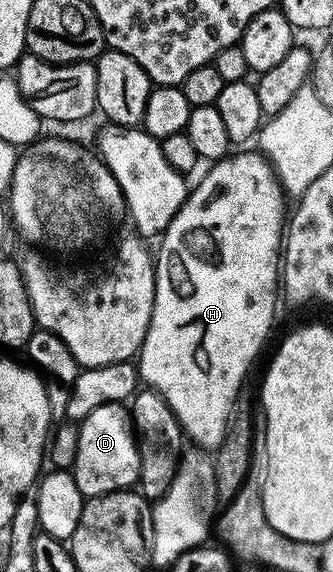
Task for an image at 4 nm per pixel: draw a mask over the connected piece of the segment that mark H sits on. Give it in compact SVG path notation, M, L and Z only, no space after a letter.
M237 151L228 157L222 157L220 161L212 162L208 166L209 174L202 179L198 185L194 184L189 190L189 197L183 203L183 207L175 215L175 219L171 219L171 223L165 228L165 232L161 234L159 238L159 244L161 244L161 250L156 250L155 253L155 272L157 275L157 282L155 283L155 299L153 300L153 314L151 315L151 323L147 327L147 335L143 339L141 344L141 352L136 358L135 364L140 377L140 380L144 382L148 388L155 390L159 395L163 395L163 399L167 399L167 403L171 407L171 411L175 411L175 415L179 419L184 436L189 437L194 446L198 446L206 451L216 450L217 446L221 444L221 440L225 438L225 431L231 424L231 418L234 416L235 410L233 410L233 404L237 401L237 392L241 389L241 384L245 381L245 376L249 373L249 368L253 365L253 360L261 353L261 348L265 345L265 340L269 337L269 332L273 329L273 316L277 313L277 297L279 301L279 282L283 277L283 234L287 229L287 209L285 213L285 200L287 200L287 194L281 187L281 182L277 180L277 173L273 169L273 166L269 164L269 160L265 158L260 152L254 151L254 153L241 153L245 151Z

